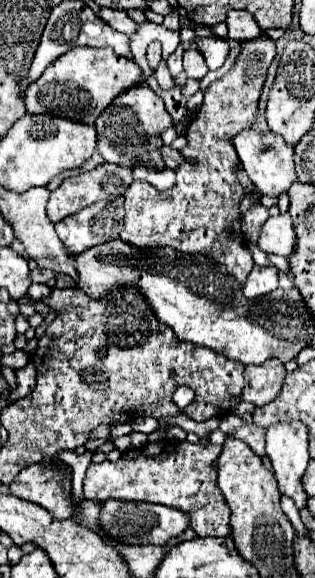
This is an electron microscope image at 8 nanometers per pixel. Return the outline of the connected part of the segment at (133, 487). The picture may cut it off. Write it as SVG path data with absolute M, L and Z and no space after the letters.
M157 440L147 442L143 448L127 450L117 462L103 460L87 468L83 482L83 494L89 500L139 500L179 508L191 516L191 528L197 536L227 536L229 534L229 506L217 488L213 474L213 458L221 452L221 446L199 446L191 442Z

